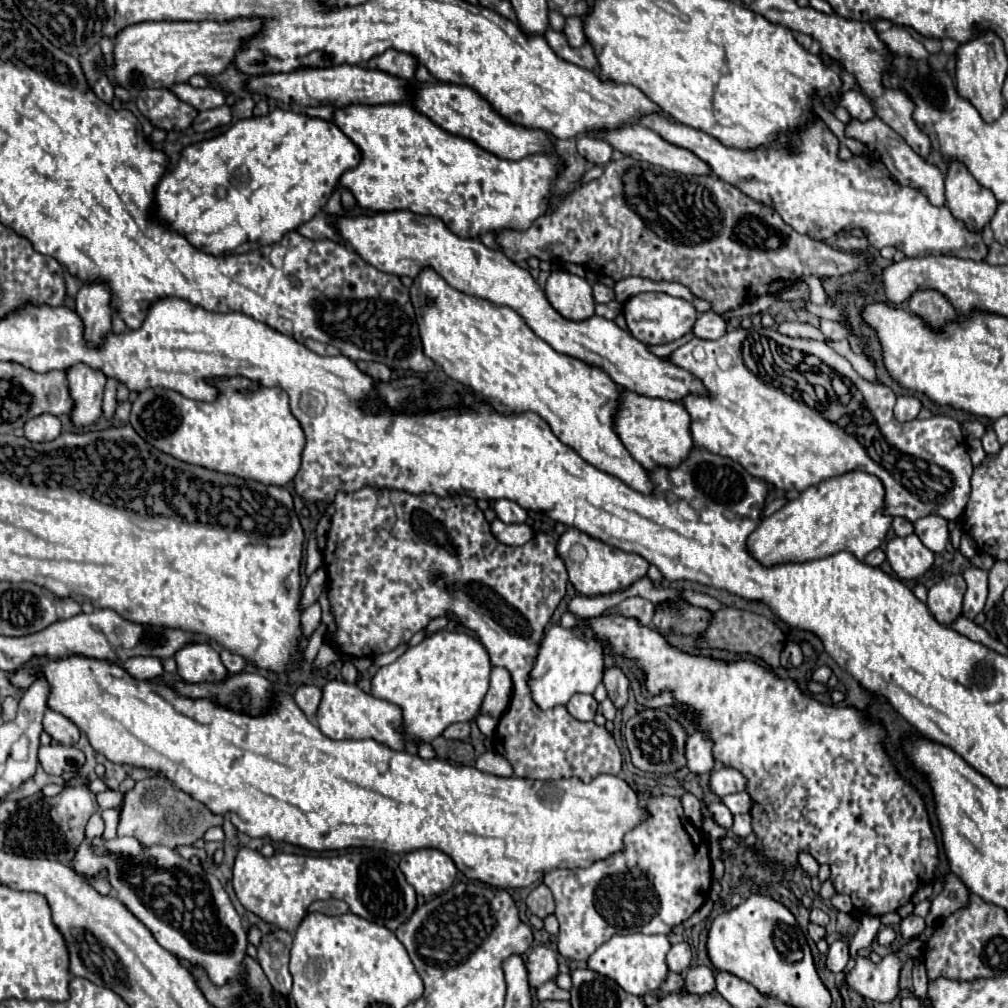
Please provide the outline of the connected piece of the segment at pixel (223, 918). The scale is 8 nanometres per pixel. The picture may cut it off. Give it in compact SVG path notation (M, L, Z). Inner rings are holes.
M101 837L85 839L75 853L75 871L87 881L91 881L95 871L101 869L109 873L109 883L113 885L117 899L153 933L157 943L169 953L201 965L215 985L223 985L227 983L227 979L237 979L243 973L241 961L247 947L247 933L229 895L225 893L215 875L205 871L201 865L191 865L187 859L183 859L177 851L169 847L155 845L143 849L143 845L131 837L115 837L113 841L105 841Z

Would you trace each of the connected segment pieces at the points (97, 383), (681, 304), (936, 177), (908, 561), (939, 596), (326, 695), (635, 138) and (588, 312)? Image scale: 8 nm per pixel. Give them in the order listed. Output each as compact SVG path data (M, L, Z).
M75 363L67 369L67 385L75 399L71 419L75 425L91 425L101 417L101 401L105 387L105 373L85 363Z
M639 293L625 301L623 315L631 335L645 345L665 345L677 341L693 329L697 319L697 311L689 301L681 297L671 297L667 293Z
M873 117L873 119L867 119L867 121L851 119L845 125L845 137L857 139L863 145L867 145L869 151L873 155L877 155L879 161L883 161L883 165L891 171L891 175L901 185L921 191L929 199L929 203L933 203L933 205L943 205L945 203L945 187L943 187L943 175L941 175L941 171L935 165L929 165L927 161L919 159L919 155L915 155L911 151L911 147L907 147L907 143L903 143L903 139L887 123L883 123L879 117Z
M915 533L889 539L887 559L899 579L919 579L933 565L933 553Z
M949 575L929 589L925 605L939 623L951 625L957 617L961 617L963 595L965 595L963 575Z
M329 681L321 689L323 697L317 709L317 723L323 735L329 739L375 739L389 745L391 749L405 749L405 739L399 733L401 711L393 703L375 699L369 693L363 693L355 683Z
M631 123L631 125L625 125L621 129L615 129L615 131L599 133L599 137L609 141L615 149L619 149L623 155L629 155L633 159L649 161L653 165L659 165L659 167L665 167L669 171L677 171L677 173L683 173L683 175L713 175L711 167L705 161L701 161L693 151L667 143L661 135L657 135L655 131L651 131L651 129L647 129L639 123Z
M565 269L551 271L545 283L545 295L549 303L567 319L583 321L595 313L591 285L583 277Z

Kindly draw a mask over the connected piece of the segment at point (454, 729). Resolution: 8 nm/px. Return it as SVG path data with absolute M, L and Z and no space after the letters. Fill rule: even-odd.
M453 723L443 733L445 739L467 739L469 737L469 723Z

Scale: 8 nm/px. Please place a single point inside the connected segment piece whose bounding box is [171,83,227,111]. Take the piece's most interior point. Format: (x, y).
(201, 99)

